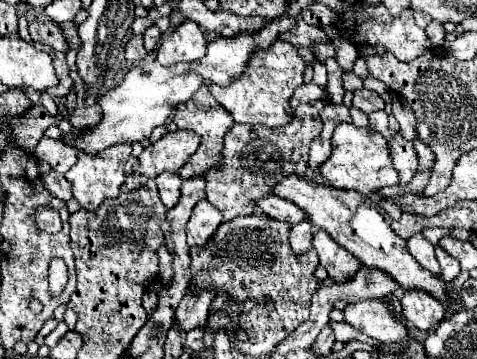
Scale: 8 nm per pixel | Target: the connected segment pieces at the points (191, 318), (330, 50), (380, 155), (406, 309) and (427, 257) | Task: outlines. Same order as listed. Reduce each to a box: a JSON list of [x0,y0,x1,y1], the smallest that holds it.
[[176,291,216,331],[314,43,336,63],[320,123,398,195],[402,289,446,329],[408,233,440,277]]

